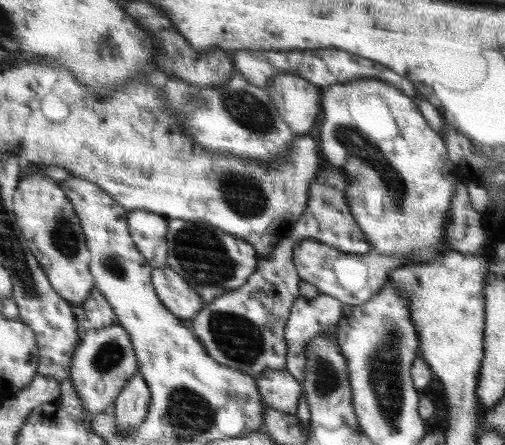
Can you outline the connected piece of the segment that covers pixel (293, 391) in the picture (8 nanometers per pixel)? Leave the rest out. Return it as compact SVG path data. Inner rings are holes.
M266 370L255 378L266 405L285 414L296 414L303 385L287 370Z

